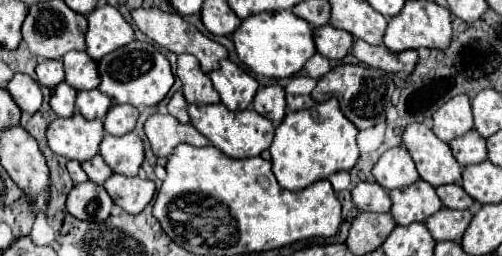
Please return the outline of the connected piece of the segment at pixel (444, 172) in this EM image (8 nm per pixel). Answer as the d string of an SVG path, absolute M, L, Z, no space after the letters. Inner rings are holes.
M414 122L406 126L402 140L424 182L434 188L442 184L460 184L462 168L454 160L450 146L440 142L426 124Z

